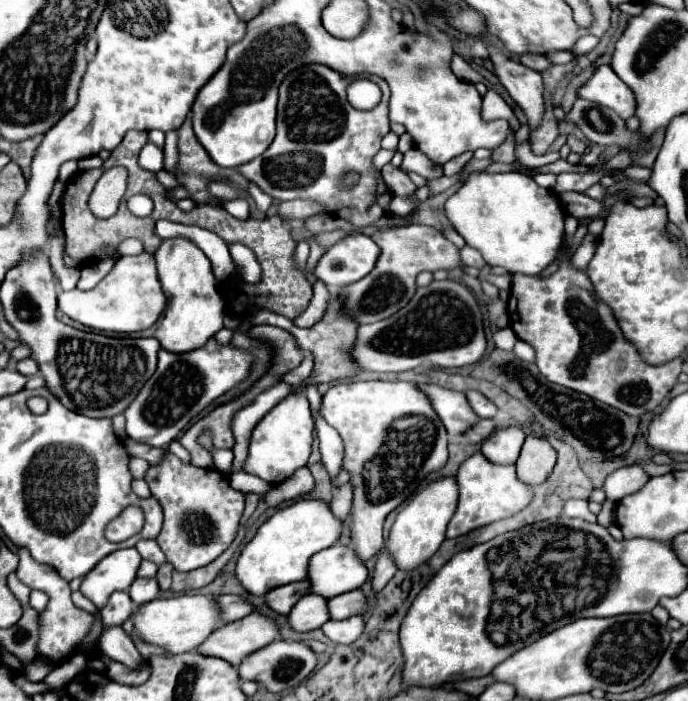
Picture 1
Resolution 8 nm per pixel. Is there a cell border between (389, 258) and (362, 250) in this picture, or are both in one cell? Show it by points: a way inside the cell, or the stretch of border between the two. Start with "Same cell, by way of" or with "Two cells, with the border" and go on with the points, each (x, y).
Two cells, with the border (337, 290), (363, 279), (374, 270), (380, 258), (381, 249), (374, 243), (372, 236)

